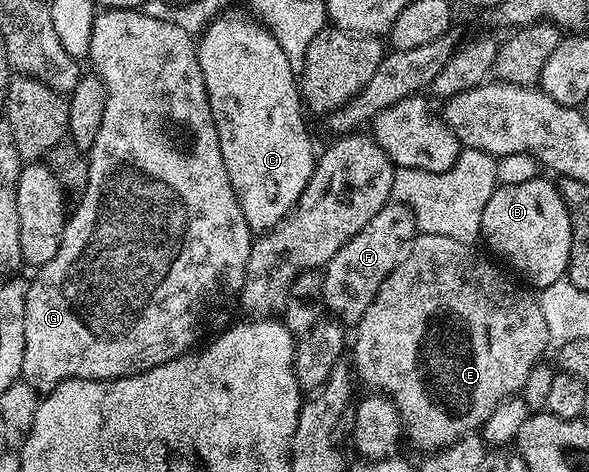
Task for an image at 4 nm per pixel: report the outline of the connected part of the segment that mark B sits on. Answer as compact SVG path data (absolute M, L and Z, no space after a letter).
M544 179L496 187L494 194L490 194L490 202L486 202L486 210L482 210L480 231L483 243L488 243L489 253L504 256L503 263L513 273L521 272L540 290L547 290L552 283L565 279L572 241L572 223L566 202L560 196L559 187Z

